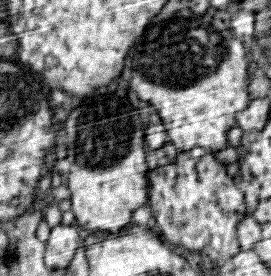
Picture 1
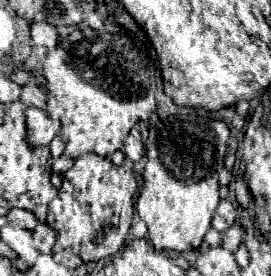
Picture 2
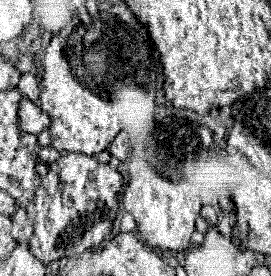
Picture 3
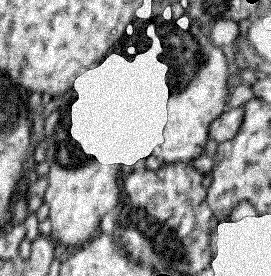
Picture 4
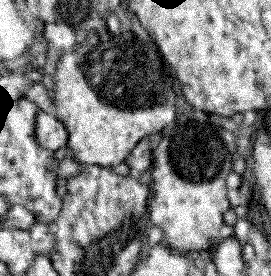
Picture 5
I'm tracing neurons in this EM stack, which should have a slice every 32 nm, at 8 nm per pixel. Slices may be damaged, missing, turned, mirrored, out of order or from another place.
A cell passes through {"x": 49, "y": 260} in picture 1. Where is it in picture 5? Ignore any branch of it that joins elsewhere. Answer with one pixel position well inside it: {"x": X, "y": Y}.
{"x": 233, "y": 268}

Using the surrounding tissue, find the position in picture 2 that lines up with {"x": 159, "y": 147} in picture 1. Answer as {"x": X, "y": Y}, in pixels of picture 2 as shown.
{"x": 130, "y": 157}

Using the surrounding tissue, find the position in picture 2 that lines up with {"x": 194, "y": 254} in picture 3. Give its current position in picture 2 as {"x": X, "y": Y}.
{"x": 209, "y": 252}

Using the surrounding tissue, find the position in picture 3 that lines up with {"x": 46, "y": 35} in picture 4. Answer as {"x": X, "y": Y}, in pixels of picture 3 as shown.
{"x": 218, "y": 56}

